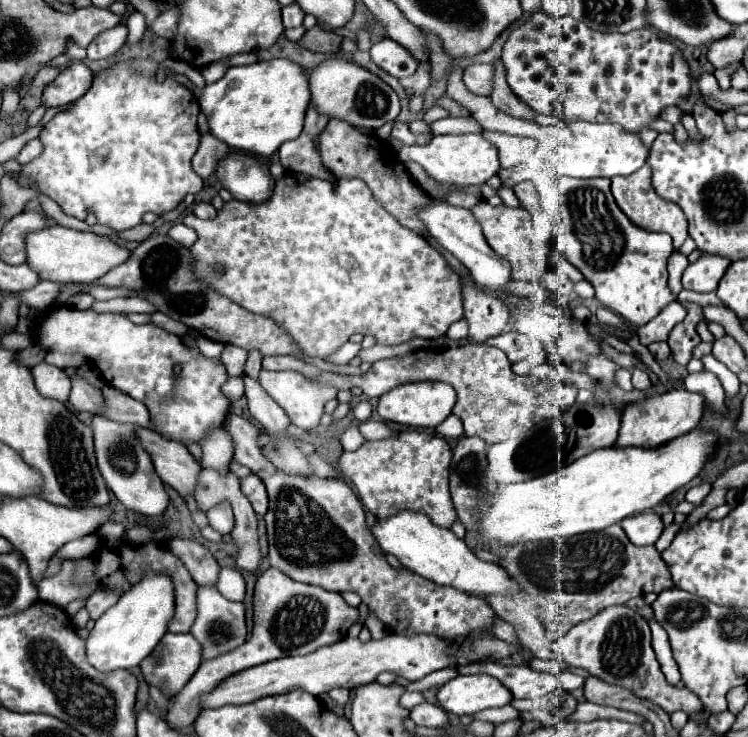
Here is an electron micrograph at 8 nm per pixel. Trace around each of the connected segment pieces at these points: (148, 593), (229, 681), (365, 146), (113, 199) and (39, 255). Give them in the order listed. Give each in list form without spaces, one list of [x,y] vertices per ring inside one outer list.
[[[164,574],[146,576],[132,586],[112,608],[108,608],[94,624],[86,638],[86,658],[100,672],[136,668],[166,634],[166,624],[174,612],[174,586]]]
[[[388,634],[382,640],[368,640],[360,642],[358,638],[344,638],[330,646],[322,646],[306,656],[292,656],[292,658],[278,658],[250,670],[238,672],[226,678],[218,688],[210,694],[202,696],[202,708],[220,708],[226,704],[248,704],[264,696],[272,694],[286,694],[290,690],[306,690],[312,696],[330,692],[332,688],[354,688],[358,684],[370,684],[382,672],[392,672],[398,678],[408,682],[420,680],[426,674],[440,670],[440,668],[454,668],[466,666],[472,662],[486,662],[486,660],[502,660],[514,656],[518,646],[498,640],[494,634],[480,634],[480,638],[472,638],[474,642],[464,642],[464,646],[452,646],[452,642],[444,642],[432,634]]]
[[[330,118],[322,134],[318,136],[318,152],[322,158],[322,164],[336,176],[336,178],[360,178],[368,184],[368,188],[376,194],[376,198],[384,204],[384,208],[406,228],[416,230],[418,234],[424,234],[426,228],[416,216],[416,210],[428,204],[428,194],[416,186],[416,182],[410,178],[406,168],[402,166],[398,154],[392,152],[388,142],[378,140],[372,134],[362,134],[354,126],[348,126],[348,122],[340,122],[336,118]]]
[[[148,58],[122,60],[122,62],[112,64],[110,68],[104,68],[104,70],[100,70],[98,74],[94,74],[94,82],[92,82],[90,90],[88,90],[80,100],[76,100],[76,102],[70,106],[70,110],[58,112],[58,114],[42,128],[42,132],[40,132],[38,138],[40,138],[44,150],[42,150],[42,154],[40,154],[38,158],[34,158],[32,162],[28,162],[28,164],[22,166],[20,178],[18,178],[16,182],[18,182],[20,186],[24,186],[24,188],[36,188],[36,186],[38,186],[38,192],[50,196],[50,198],[62,208],[64,214],[74,216],[74,218],[78,218],[78,220],[86,220],[86,214],[88,214],[88,210],[92,208],[94,214],[96,214],[98,224],[110,226],[110,228],[114,228],[114,230],[118,230],[118,232],[120,232],[120,230],[130,230],[130,228],[138,226],[138,224],[142,222],[142,216],[144,216],[146,212],[154,212],[154,214],[158,214],[158,216],[160,216],[160,214],[166,214],[166,212],[174,210],[174,208],[184,200],[186,194],[198,194],[198,192],[202,190],[204,182],[202,182],[202,178],[192,170],[192,164],[190,164],[190,160],[192,160],[192,156],[196,154],[198,144],[200,144],[200,134],[198,134],[198,130],[196,130],[196,118],[198,118],[198,114],[200,114],[198,100],[196,100],[194,92],[192,92],[190,88],[186,88],[184,84],[176,82],[174,76],[168,74],[164,80],[158,80],[156,76],[158,76],[158,62],[148,60]]]
[[[50,224],[44,230],[26,234],[26,264],[36,270],[42,280],[62,282],[60,278],[82,278],[82,280],[66,280],[66,282],[94,282],[102,278],[114,266],[120,266],[128,260],[130,250],[126,246],[118,246],[118,242],[98,236],[94,232],[80,232],[72,228],[64,228],[60,224]]]

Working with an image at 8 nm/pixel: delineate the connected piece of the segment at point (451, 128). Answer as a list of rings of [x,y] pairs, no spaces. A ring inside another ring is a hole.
[[[440,118],[428,124],[432,134],[466,134],[466,132],[482,132],[482,126],[472,118]]]

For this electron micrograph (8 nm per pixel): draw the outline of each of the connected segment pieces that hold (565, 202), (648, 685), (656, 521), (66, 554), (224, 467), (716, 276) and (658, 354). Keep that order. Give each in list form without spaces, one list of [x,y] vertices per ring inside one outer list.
[[[562,176],[562,188],[556,188],[556,182],[554,182],[554,190],[552,190],[552,194],[550,196],[546,196],[546,200],[544,200],[546,204],[548,204],[548,208],[558,208],[558,212],[560,212],[560,216],[564,218],[564,222],[566,222],[566,226],[564,226],[564,232],[558,236],[558,250],[562,252],[562,256],[570,262],[570,264],[574,264],[582,274],[584,274],[584,278],[594,286],[594,290],[596,290],[596,300],[602,304],[602,306],[606,306],[606,308],[610,308],[610,310],[614,310],[616,314],[620,314],[624,320],[628,320],[630,324],[634,324],[634,326],[644,326],[648,320],[652,320],[656,314],[660,314],[660,310],[664,308],[664,306],[668,306],[670,302],[674,302],[676,300],[676,296],[670,292],[670,288],[668,288],[668,272],[666,272],[666,262],[668,262],[668,256],[672,254],[672,250],[674,250],[674,246],[672,246],[672,238],[668,236],[668,234],[660,234],[660,232],[646,232],[646,230],[640,230],[638,226],[634,226],[630,220],[628,220],[628,216],[624,216],[624,212],[618,208],[618,204],[614,202],[614,196],[612,196],[612,192],[610,192],[610,180],[608,178],[590,178],[590,180],[578,180],[578,178],[568,178],[568,176]]]
[[[610,606],[598,612],[594,618],[580,622],[560,640],[550,642],[550,650],[554,650],[566,664],[584,668],[588,674],[622,688],[632,690],[638,698],[658,704],[668,714],[682,710],[692,714],[700,710],[702,702],[688,688],[678,690],[670,686],[660,670],[656,654],[650,644],[650,628],[648,622],[628,606]]]
[[[644,512],[644,514],[636,514],[632,518],[624,518],[624,522],[620,522],[620,526],[624,528],[626,536],[636,546],[654,544],[664,530],[660,516],[654,512]]]
[[[90,534],[78,540],[66,543],[57,551],[56,555],[61,559],[89,557],[98,549],[100,542],[101,538],[98,534]]]
[[[214,430],[210,438],[202,444],[202,468],[212,468],[218,474],[228,474],[228,464],[234,456],[234,446],[230,434],[224,430]]]
[[[702,254],[694,264],[686,268],[684,278],[682,278],[684,288],[694,290],[694,292],[714,292],[726,268],[730,266],[730,262],[732,260],[724,256]]]
[[[666,342],[650,344],[650,346],[648,346],[648,350],[652,352],[652,356],[654,356],[656,360],[666,360],[666,358],[670,358],[670,348],[668,348],[668,344],[666,344]]]

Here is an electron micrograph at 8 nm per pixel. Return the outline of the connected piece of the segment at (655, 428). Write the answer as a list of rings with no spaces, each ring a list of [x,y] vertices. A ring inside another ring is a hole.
[[[670,390],[664,394],[656,394],[638,402],[632,402],[624,408],[622,414],[622,426],[620,426],[620,438],[618,446],[628,446],[628,444],[638,444],[638,446],[660,446],[672,438],[678,438],[686,434],[688,430],[696,428],[702,414],[706,410],[704,396],[688,390]]]

